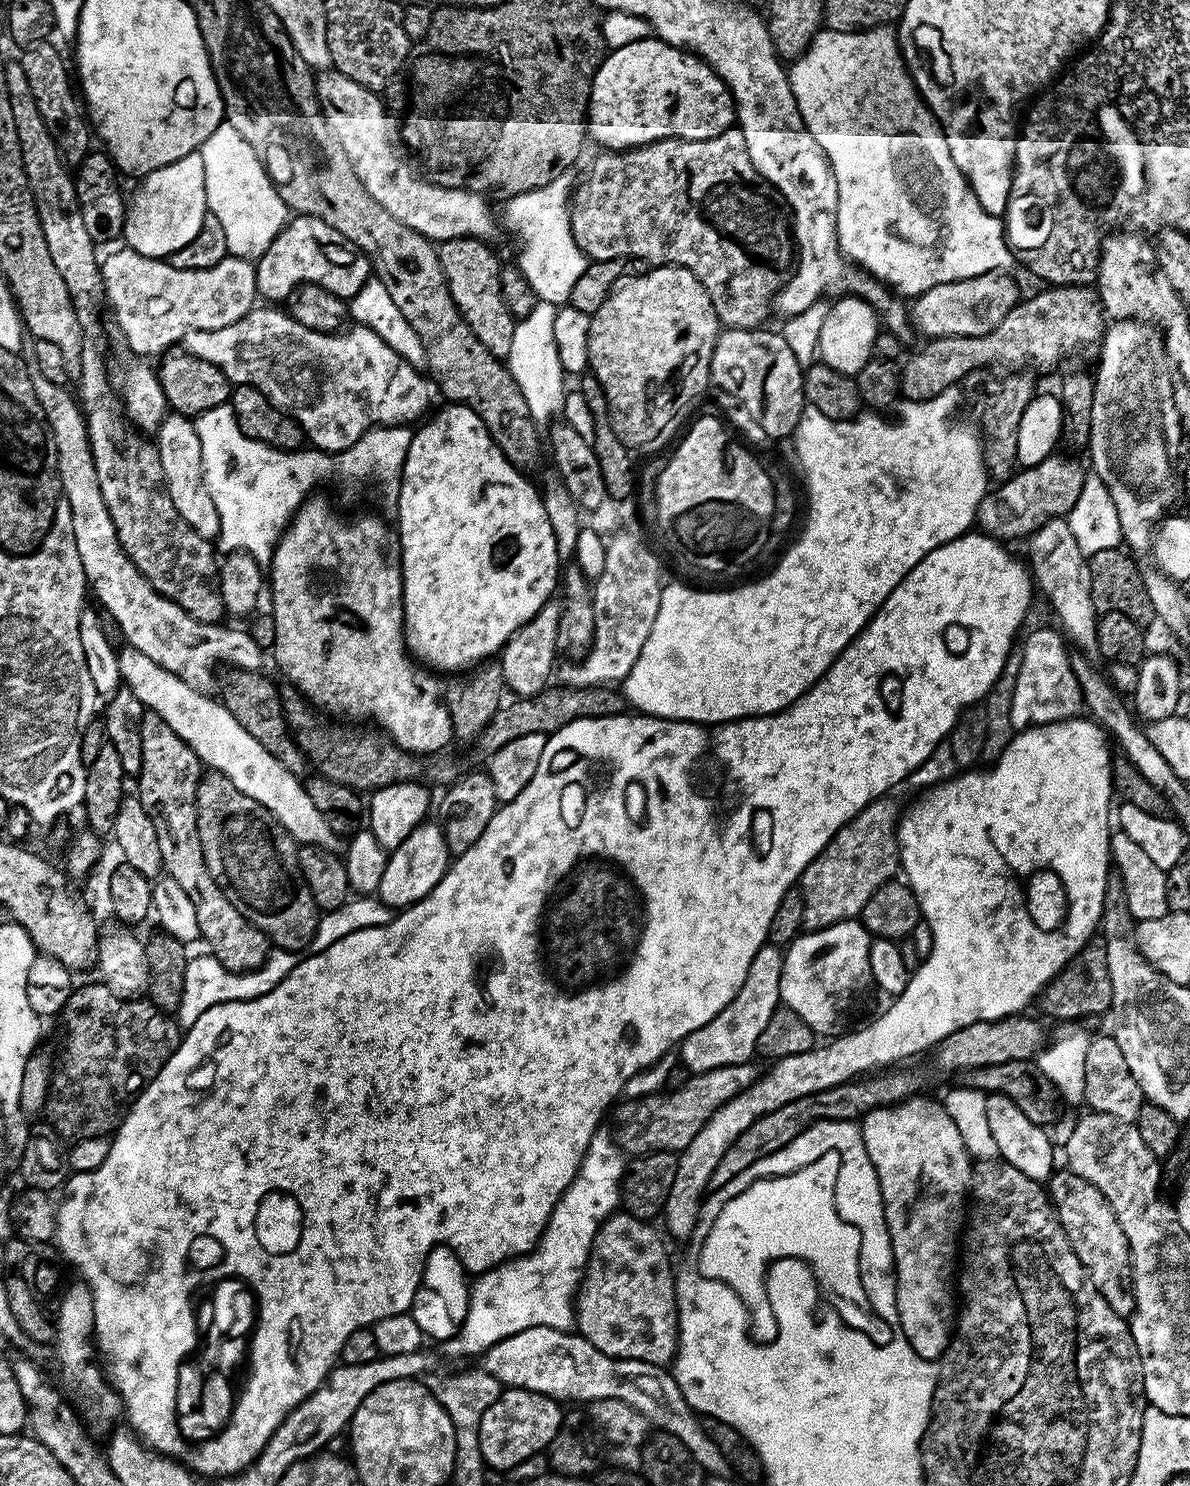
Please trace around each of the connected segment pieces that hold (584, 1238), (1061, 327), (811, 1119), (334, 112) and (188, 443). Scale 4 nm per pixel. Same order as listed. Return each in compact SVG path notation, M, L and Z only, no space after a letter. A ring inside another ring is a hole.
M597 1130L595 1134L590 1138L590 1146L586 1150L586 1154L582 1158L580 1163L580 1169L578 1174L574 1178L574 1182L570 1182L570 1186L562 1194L562 1198L558 1202L558 1206L552 1211L552 1217L550 1222L546 1226L544 1235L540 1237L540 1243L532 1249L531 1252L515 1257L503 1264L499 1268L491 1268L489 1272L481 1272L475 1277L474 1283L471 1285L469 1294L469 1308L468 1313L465 1316L463 1323L459 1325L458 1331L455 1336L448 1338L443 1341L442 1348L448 1356L476 1356L479 1357L483 1352L485 1352L490 1346L494 1346L500 1340L504 1338L510 1338L514 1334L518 1334L522 1330L530 1330L530 1326L550 1326L554 1329L562 1329L564 1331L569 1331L575 1321L575 1294L577 1289L580 1287L580 1280L584 1274L584 1265L587 1264L592 1251L592 1243L596 1241L596 1231L600 1229L600 1226L608 1221L612 1217L614 1211L614 1205L612 1205L612 1184L616 1186L623 1185L624 1183L624 1170L626 1167L626 1156L622 1151L619 1143L614 1139L613 1133L611 1131L604 1132L605 1130Z
M1048 286L1043 290L1028 301L1017 303L1005 320L986 334L937 336L924 342L899 369L899 395L908 402L932 400L947 388L956 388L959 380L966 379L975 368L988 368L991 364L1001 364L1004 370L1024 370L1029 364L1048 372L1075 352L1095 357L1106 331L1097 293L1088 286Z
M904 1068L899 1070L886 1070L871 1078L853 1078L847 1084L836 1084L833 1088L827 1088L816 1092L806 1098L798 1098L798 1102L789 1102L778 1110L770 1110L770 1114L762 1114L750 1130L738 1134L734 1146L726 1150L722 1162L714 1166L714 1174L710 1174L709 1189L715 1190L726 1186L726 1182L736 1180L742 1174L742 1170L749 1168L756 1160L766 1158L794 1142L798 1134L802 1134L812 1124L820 1120L850 1120L859 1121L867 1112L875 1108L889 1108L891 1104L901 1104L911 1096L923 1093L924 1076L916 1068ZM900 1071L901 1072L896 1072ZM872 1079L873 1080L868 1080Z
M335 70L321 76L324 77L316 80L320 108L330 130L334 130L338 142L342 142L346 158L350 158L350 166L354 166L354 174L358 174L362 186L366 186L370 198L394 214L398 222L410 226L410 230L422 234L427 240L443 242L488 238L496 224L492 221L492 208L481 193L443 188L427 178L416 177L411 166L404 164L403 158L396 153L392 124L388 121L390 112L385 101L383 104L375 91L364 88Z
M179 414L165 415L154 433L154 443L162 462L164 485L168 487L170 502L174 502L174 510L178 510L178 514L182 514L185 522L202 538L215 541L219 534L218 510L214 510L214 498L210 498L206 490L202 470L202 442L198 442L195 423Z

